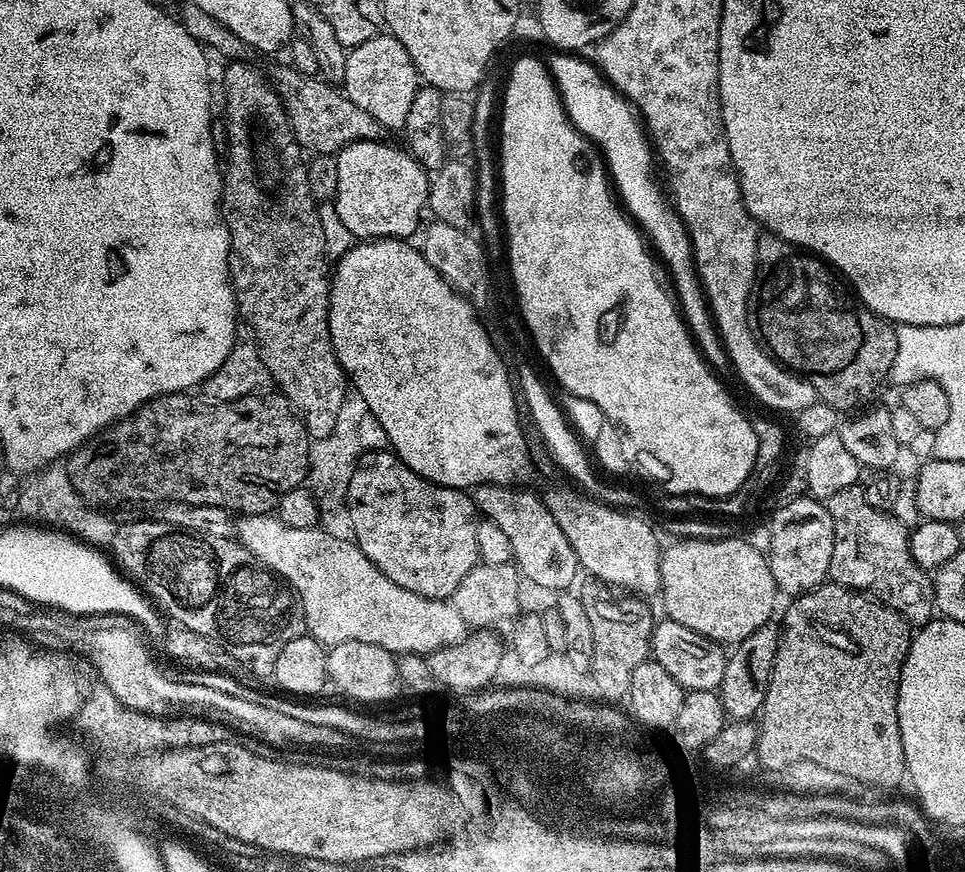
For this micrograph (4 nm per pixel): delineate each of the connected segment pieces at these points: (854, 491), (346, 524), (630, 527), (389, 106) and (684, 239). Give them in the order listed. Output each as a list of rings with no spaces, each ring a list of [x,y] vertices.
[[[860,486],[838,490],[838,494],[828,499],[826,507],[834,526],[834,554],[830,554],[828,580],[879,600],[887,608],[893,608],[903,620],[908,621],[909,625],[923,626],[933,619],[934,584],[929,573],[920,568],[910,554],[909,529],[902,522],[898,522],[891,512],[883,512],[866,503],[864,489]]]
[[[356,391],[347,393],[342,410],[338,410],[338,422],[334,422],[334,430],[326,434],[326,438],[312,440],[309,449],[311,461],[308,464],[306,484],[314,493],[320,505],[320,523],[326,534],[334,534],[334,538],[355,541],[354,522],[350,522],[348,509],[348,487],[356,465],[365,451],[366,445],[360,441],[360,423],[366,420],[368,407]]]
[[[567,487],[554,489],[546,496],[546,503],[550,514],[554,514],[554,522],[562,526],[562,534],[566,534],[570,546],[574,546],[577,565],[583,571],[585,568],[589,577],[613,589],[641,598],[655,597],[660,591],[662,544],[656,541],[651,526],[631,511],[613,508],[575,487]]]
[[[391,34],[370,38],[349,51],[342,91],[354,106],[362,106],[385,130],[403,129],[410,102],[414,102],[414,94],[421,86],[420,74],[412,65],[410,54],[406,54],[406,46]]]
[[[576,54],[556,55],[560,56],[547,57],[546,67],[551,72],[552,79],[556,81],[556,90],[560,94],[560,101],[564,104],[564,111],[568,113],[569,120],[580,131],[580,135],[600,147],[599,155],[606,165],[607,175],[614,185],[619,203],[638,225],[639,231],[650,241],[654,252],[656,247],[655,255],[657,257],[660,255],[664,259],[664,264],[672,275],[671,287],[674,289],[675,299],[678,301],[678,307],[684,317],[684,323],[692,334],[692,339],[696,341],[697,348],[709,365],[713,369],[720,370],[720,367],[725,367],[726,353],[720,342],[720,333],[716,331],[716,322],[708,306],[708,297],[704,295],[696,271],[692,240],[688,236],[688,228],[683,218],[670,203],[661,181],[659,184],[655,174],[652,173],[654,152],[637,113],[632,105],[604,79],[595,63],[587,59],[579,60],[576,57],[579,55]]]

